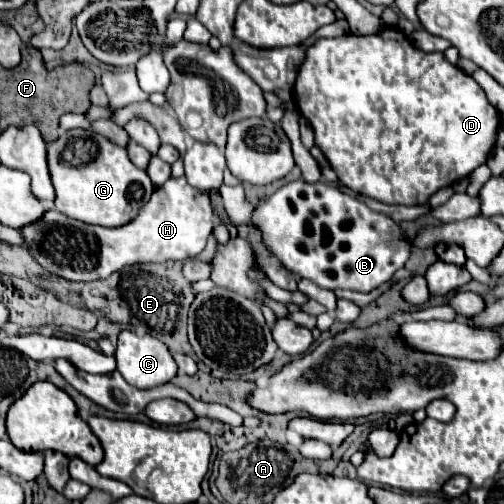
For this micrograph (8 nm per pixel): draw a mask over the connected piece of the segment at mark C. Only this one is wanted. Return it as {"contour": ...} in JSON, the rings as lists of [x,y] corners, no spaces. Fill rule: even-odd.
{"contour":[[[123,330],[123,332],[119,334],[115,358],[117,358],[117,370],[121,372],[121,376],[123,376],[131,386],[137,386],[137,388],[141,388],[141,390],[153,388],[153,386],[159,386],[159,384],[165,384],[165,382],[169,382],[169,380],[177,374],[177,364],[175,364],[175,360],[173,360],[173,356],[169,354],[167,346],[165,346],[159,338],[155,338],[155,336],[151,336],[151,334],[137,336],[135,332]]]}

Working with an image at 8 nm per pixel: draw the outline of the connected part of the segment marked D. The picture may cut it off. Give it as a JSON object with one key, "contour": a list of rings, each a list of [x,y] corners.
{"contour":[[[385,28],[381,30],[381,34],[371,34],[371,36],[353,36],[353,34],[345,34],[339,38],[321,38],[317,40],[309,50],[307,50],[307,58],[299,70],[299,78],[295,82],[295,102],[299,106],[299,110],[303,112],[303,116],[311,122],[313,132],[317,134],[317,146],[325,152],[327,160],[331,162],[331,166],[335,168],[339,180],[351,188],[357,194],[375,198],[383,204],[427,204],[429,196],[433,192],[437,192],[443,186],[451,186],[453,182],[469,176],[477,166],[487,162],[489,150],[495,146],[495,138],[497,138],[497,128],[501,122],[499,112],[487,102],[485,92],[481,90],[481,86],[477,86],[477,82],[465,74],[463,70],[459,70],[457,66],[449,64],[441,52],[423,52],[419,48],[415,48],[411,44],[411,40],[399,30],[399,28]]]}

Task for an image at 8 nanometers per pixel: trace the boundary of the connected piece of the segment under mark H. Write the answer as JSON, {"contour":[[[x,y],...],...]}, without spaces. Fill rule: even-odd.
{"contour":[[[169,178],[153,192],[151,200],[139,210],[139,216],[125,226],[91,226],[51,208],[41,216],[41,222],[23,226],[21,234],[25,248],[47,272],[71,282],[91,282],[107,278],[129,264],[195,258],[205,248],[211,230],[213,208],[209,196],[193,190],[185,178]]]}

